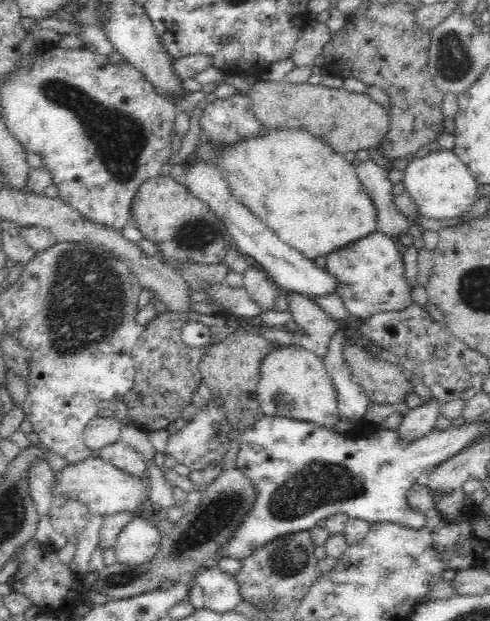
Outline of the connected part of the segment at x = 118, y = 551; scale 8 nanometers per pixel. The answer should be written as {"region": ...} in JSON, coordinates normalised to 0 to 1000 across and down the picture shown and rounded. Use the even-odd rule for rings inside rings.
{"region":[[[271,834],[247,853],[229,882],[239,907],[280,911],[308,902],[324,876],[329,876],[329,863],[308,841],[292,834]]]}

